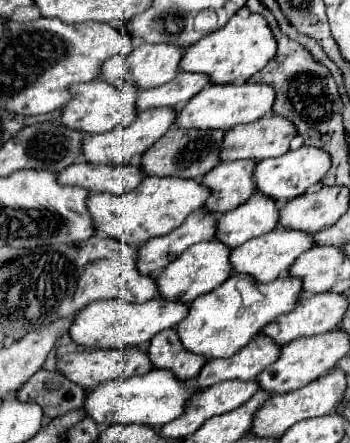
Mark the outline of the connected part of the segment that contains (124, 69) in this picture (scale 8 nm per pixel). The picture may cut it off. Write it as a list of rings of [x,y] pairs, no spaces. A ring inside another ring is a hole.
[[[142,43],[124,61],[120,57],[106,59],[106,63],[100,67],[98,79],[104,79],[106,83],[112,83],[114,87],[120,87],[124,81],[130,81],[134,87],[144,91],[148,87],[158,87],[158,85],[174,79],[178,75],[180,59],[182,59],[182,49],[180,47],[172,47],[172,45],[166,45],[166,43],[160,43],[160,45]]]

